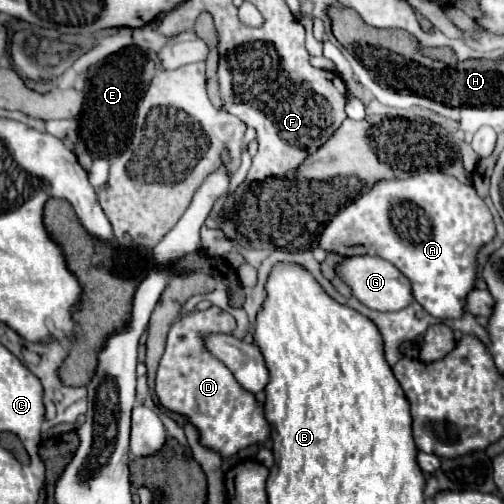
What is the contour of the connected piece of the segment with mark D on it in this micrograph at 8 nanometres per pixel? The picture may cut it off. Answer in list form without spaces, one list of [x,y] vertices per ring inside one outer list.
[[[220,307],[190,311],[174,321],[168,333],[166,351],[160,359],[154,391],[164,409],[184,415],[198,429],[198,443],[220,457],[232,457],[240,449],[264,443],[270,437],[270,425],[256,397],[240,387],[230,369],[208,353],[204,335],[232,333],[236,319]]]

